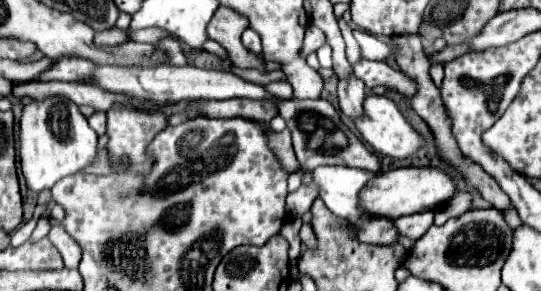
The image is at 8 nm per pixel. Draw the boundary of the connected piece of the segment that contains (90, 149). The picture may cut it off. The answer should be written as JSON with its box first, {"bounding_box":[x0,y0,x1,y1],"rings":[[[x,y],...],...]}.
{"bounding_box":[20,96,96,192],"rings":[[[52,96],[28,102],[20,116],[20,168],[28,188],[34,192],[52,188],[60,178],[76,174],[92,164],[96,156],[96,142],[96,132],[88,126],[86,116],[70,98]]]}

